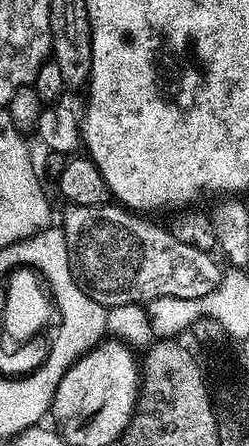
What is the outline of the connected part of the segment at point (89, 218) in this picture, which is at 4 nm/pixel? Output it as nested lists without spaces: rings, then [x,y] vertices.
[[[113,204],[95,208],[69,206],[66,211],[63,229],[73,272],[78,283],[89,291],[95,301],[102,302],[106,308],[133,303],[148,304],[156,298],[202,298],[221,284],[223,269],[221,270],[220,264],[213,259],[215,257],[212,253],[184,243],[169,230],[167,232],[151,222],[144,222],[141,219],[144,217],[136,213],[126,213],[124,209]]]

